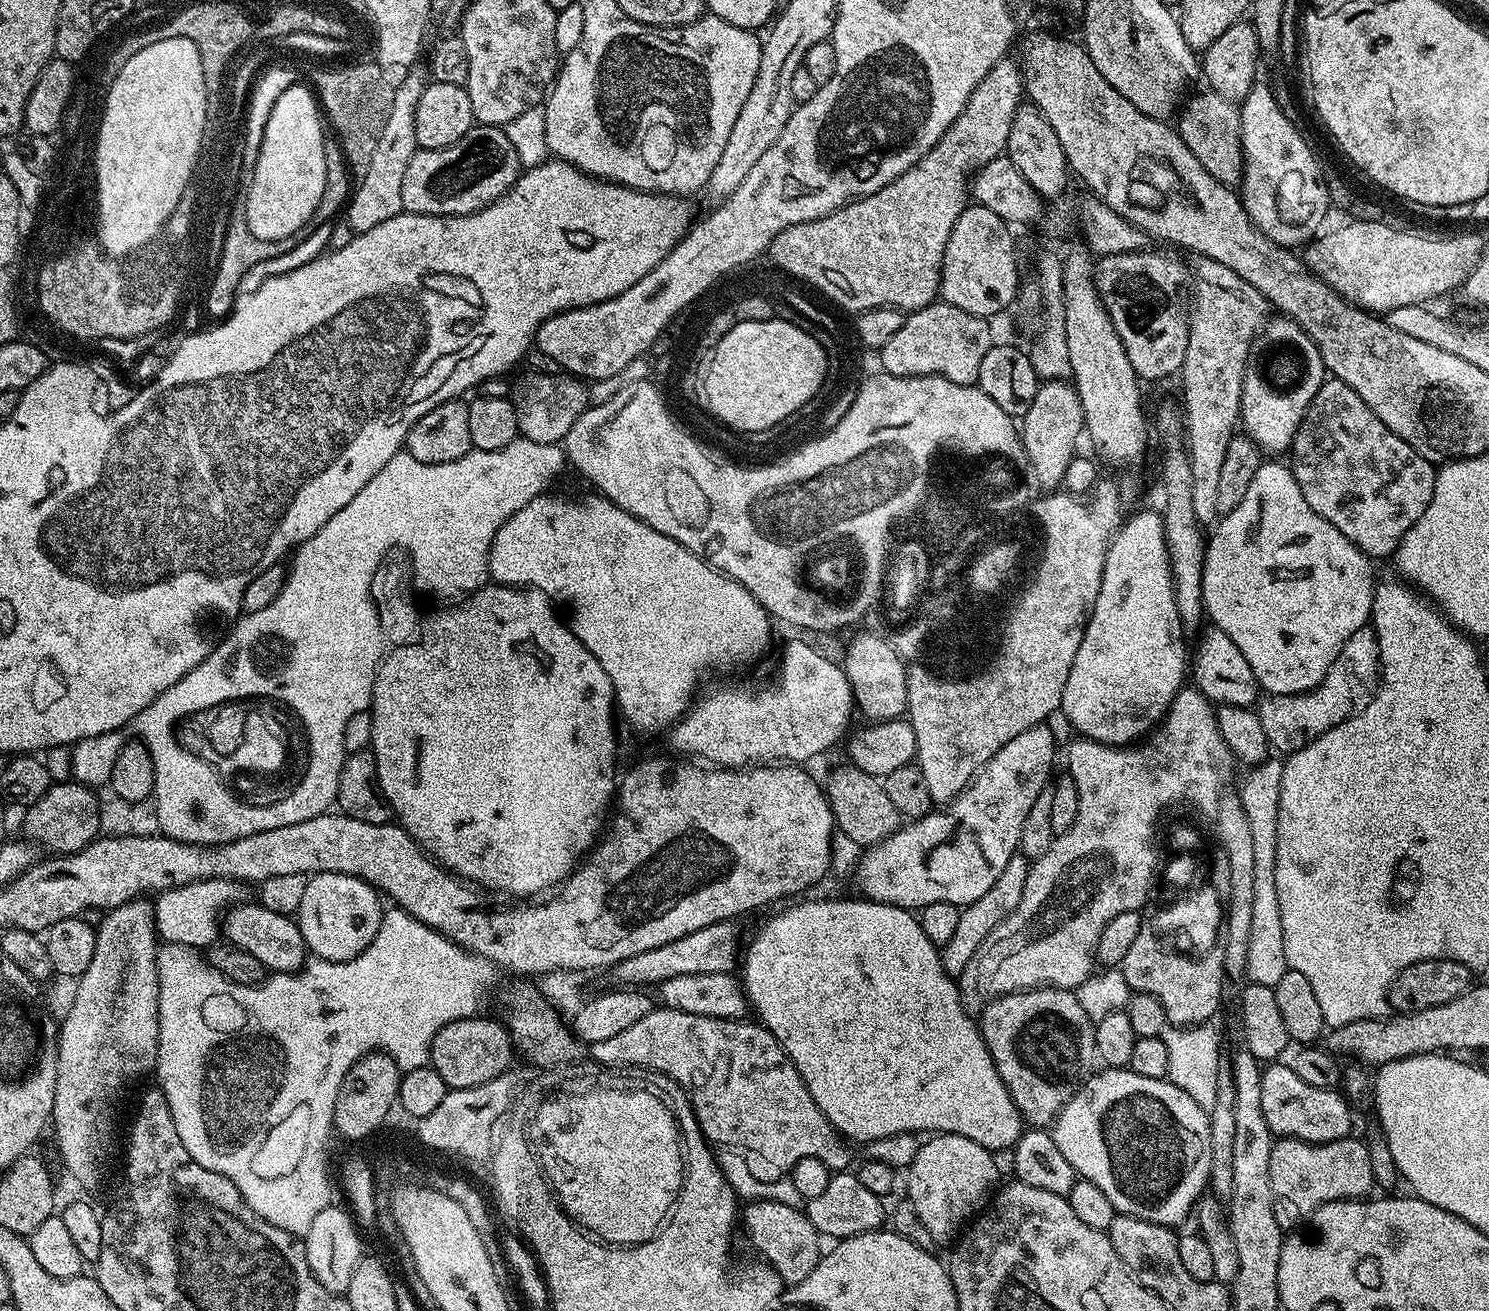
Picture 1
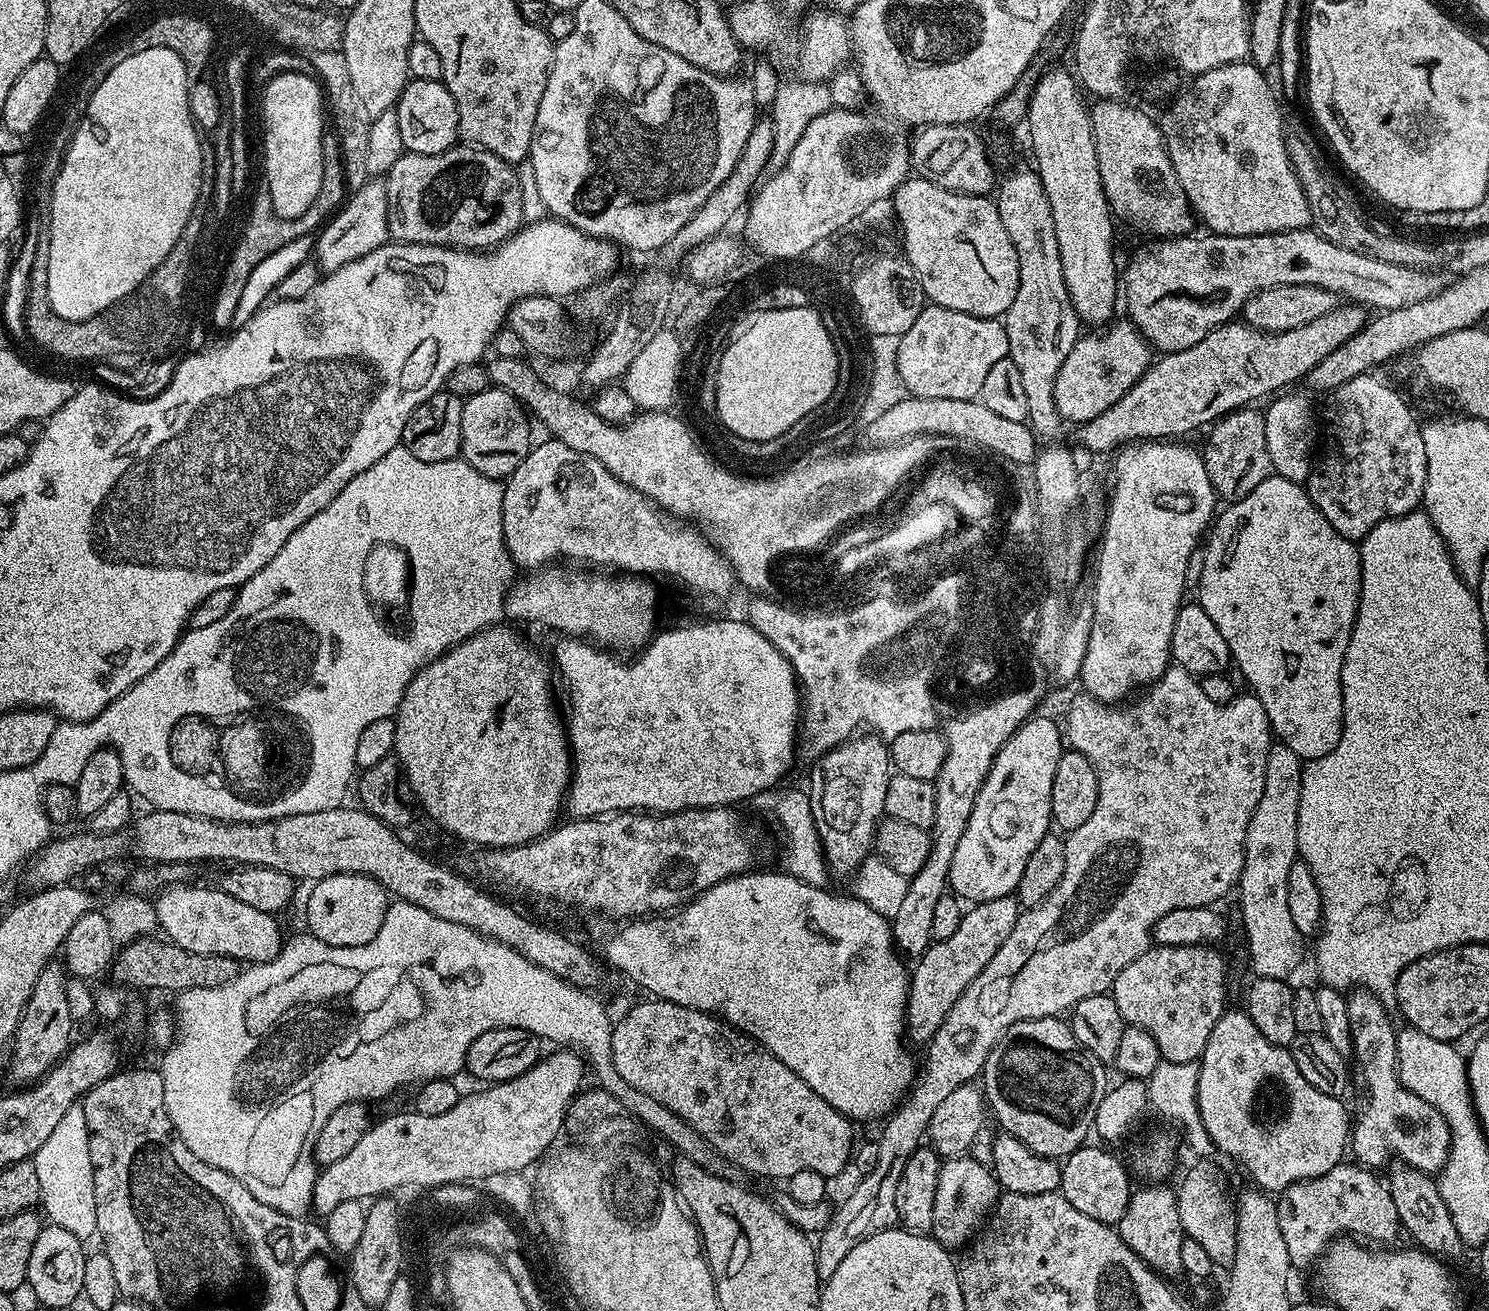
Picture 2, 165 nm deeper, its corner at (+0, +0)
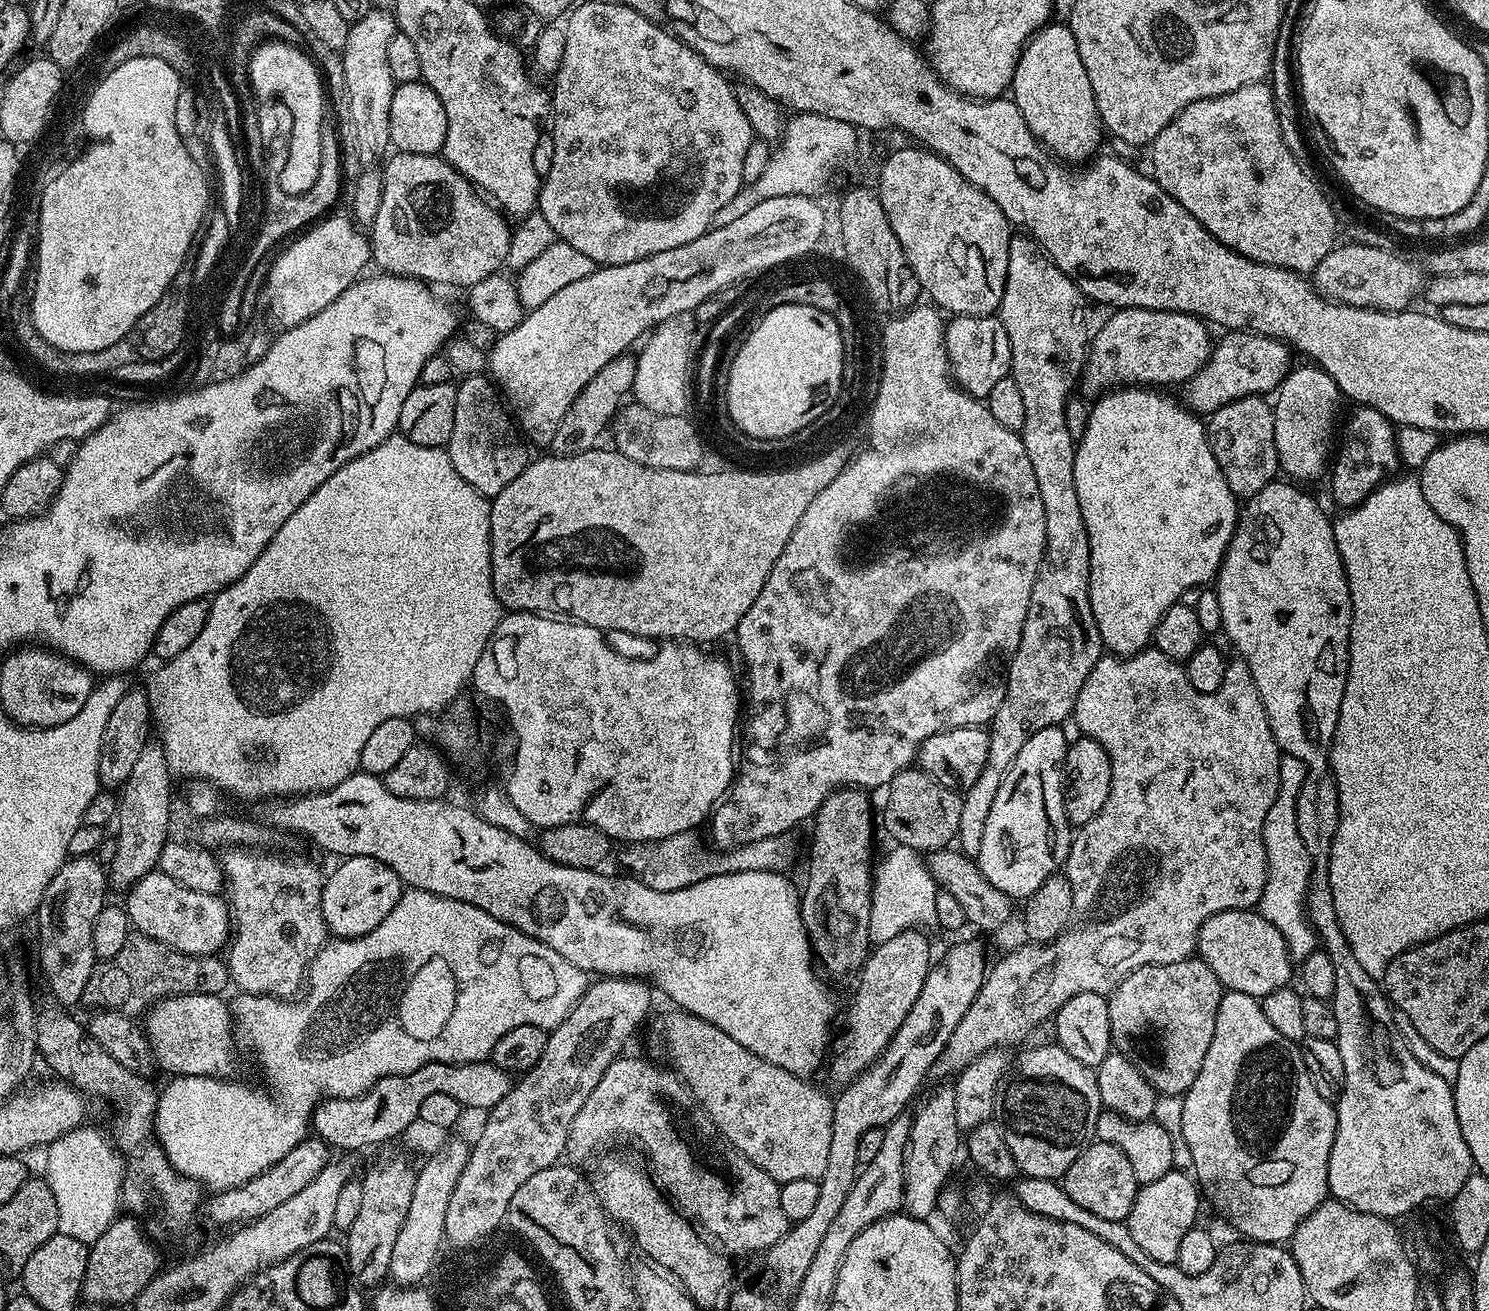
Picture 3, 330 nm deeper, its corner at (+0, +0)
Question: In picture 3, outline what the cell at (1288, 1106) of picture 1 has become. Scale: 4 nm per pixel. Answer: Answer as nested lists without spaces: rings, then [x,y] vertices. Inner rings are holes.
[[[1225,991],[1220,997],[1218,1014],[1214,1022],[1214,1038],[1210,1038],[1210,1050],[1206,1050],[1206,1058],[1202,1058],[1202,1070],[1198,1070],[1198,1078],[1184,1093],[1182,1106],[1182,1134],[1186,1134],[1186,1146],[1190,1146],[1192,1155],[1191,1171],[1202,1193],[1203,1199],[1208,1200],[1241,1232],[1241,1237],[1257,1244],[1279,1244],[1291,1241],[1294,1230],[1318,1206],[1329,1199],[1328,1171],[1330,1170],[1330,1150],[1336,1137],[1336,1109],[1333,1101],[1322,1098],[1318,1090],[1314,1090],[1314,1082],[1310,1082],[1310,1074],[1306,1070],[1306,1062],[1302,1062],[1302,1054],[1297,1041],[1282,1038],[1274,1026],[1270,1026],[1266,1014],[1262,1014],[1260,1000],[1250,994]]]

